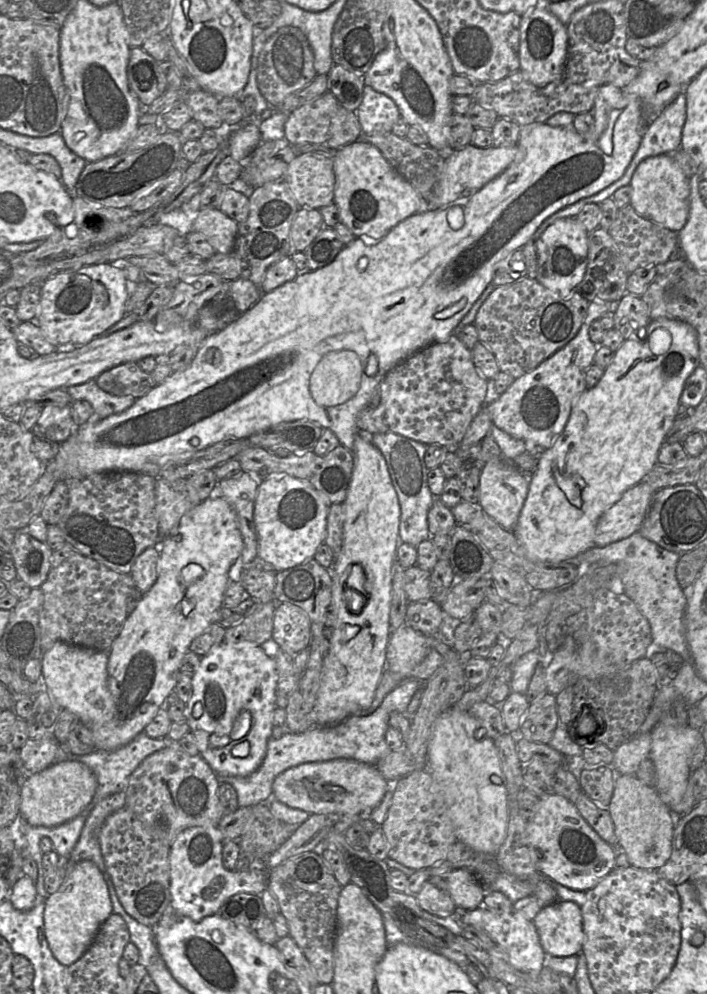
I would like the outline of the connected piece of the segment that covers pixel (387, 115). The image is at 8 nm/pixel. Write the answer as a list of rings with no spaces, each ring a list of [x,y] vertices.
[[[369,85],[364,86],[362,102],[355,112],[364,136],[389,133],[400,118],[395,102]]]

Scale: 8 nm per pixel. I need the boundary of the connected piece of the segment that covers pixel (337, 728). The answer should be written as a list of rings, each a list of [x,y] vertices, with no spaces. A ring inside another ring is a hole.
[[[415,678],[403,679],[385,696],[381,705],[370,714],[356,713],[337,725],[312,727],[302,733],[287,731],[278,739],[270,738],[262,764],[251,775],[242,777],[217,774],[217,777],[220,783],[227,782],[234,787],[239,807],[252,807],[259,803],[267,803],[266,801],[273,798],[272,785],[275,778],[291,767],[307,762],[322,762],[340,758],[375,766],[379,759],[391,751],[385,740],[385,733],[390,726],[390,713],[398,711],[405,714],[412,697],[424,684],[425,682]]]

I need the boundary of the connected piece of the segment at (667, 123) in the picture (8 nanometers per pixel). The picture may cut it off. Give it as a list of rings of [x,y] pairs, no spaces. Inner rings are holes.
[[[680,93],[668,106],[666,106],[661,111],[661,113],[653,121],[651,121],[649,124],[646,124],[646,129],[644,130],[640,146],[637,152],[635,153],[631,163],[629,164],[628,168],[626,169],[624,175],[619,180],[617,180],[607,188],[603,189],[602,191],[598,192],[597,194],[583,198],[575,202],[574,204],[556,212],[552,216],[548,217],[535,232],[534,239],[540,237],[542,233],[556,220],[561,218],[576,218],[576,216],[579,214],[579,212],[585,205],[591,203],[601,204],[604,200],[612,198],[615,191],[617,191],[619,188],[630,185],[632,176],[636,168],[638,167],[640,162],[642,162],[644,159],[661,154],[672,154],[674,151],[680,148],[681,134],[685,120],[686,120],[686,97],[685,93]]]

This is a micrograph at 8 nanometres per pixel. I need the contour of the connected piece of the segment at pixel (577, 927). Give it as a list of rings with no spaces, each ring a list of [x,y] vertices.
[[[558,900],[544,906],[533,920],[547,956],[581,953],[584,944],[581,908],[573,901]]]

